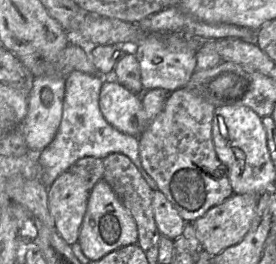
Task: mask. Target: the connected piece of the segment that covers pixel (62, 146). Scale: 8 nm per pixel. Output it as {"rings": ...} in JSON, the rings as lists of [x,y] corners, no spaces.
{"rings":[[[71,71],[65,76],[65,95],[61,122],[52,142],[38,153],[40,181],[49,188],[55,179],[84,157],[104,159],[109,154],[126,155],[137,167],[150,188],[158,190],[156,182],[144,170],[139,155],[139,137],[120,132],[111,126],[99,108],[99,94],[106,77]]]}

